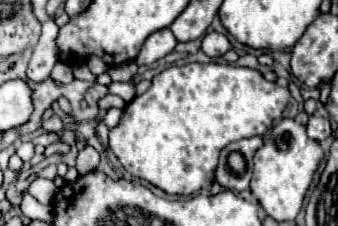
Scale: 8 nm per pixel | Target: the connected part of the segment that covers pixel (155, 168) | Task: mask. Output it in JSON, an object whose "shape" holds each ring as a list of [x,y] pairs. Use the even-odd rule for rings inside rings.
{"shape":[[[187,63],[181,67],[167,67],[153,77],[151,87],[143,95],[125,105],[119,125],[109,131],[109,147],[131,175],[153,183],[169,195],[191,195],[213,183],[221,149],[231,141],[263,135],[271,123],[281,117],[289,97],[287,87],[267,81],[257,69],[219,63]]]}

